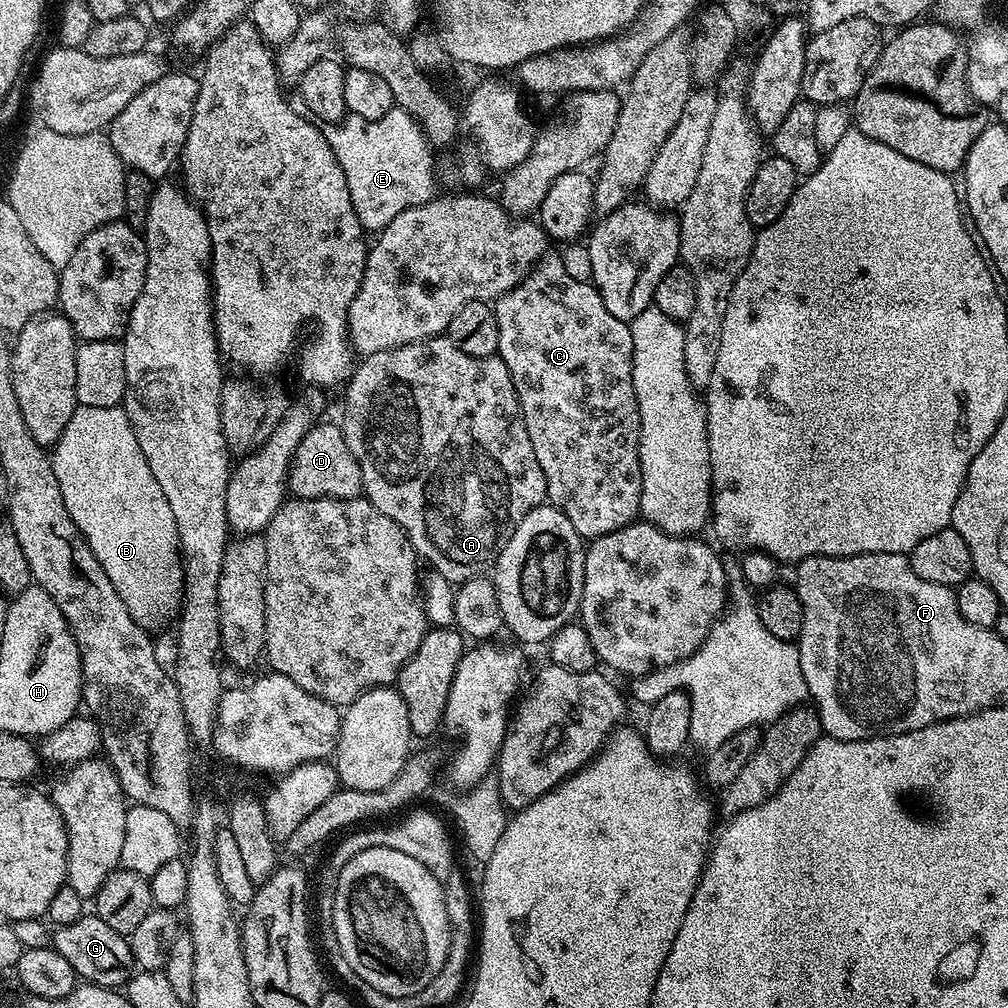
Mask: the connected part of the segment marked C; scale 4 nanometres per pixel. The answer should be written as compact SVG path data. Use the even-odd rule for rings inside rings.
M541 255L536 265L532 267L532 271L524 277L524 281L514 286L509 292L502 293L495 300L494 311L498 322L498 354L502 362L506 362L506 370L510 370L514 390L518 394L520 412L524 415L526 434L530 434L530 442L534 445L534 458L538 458L538 466L542 466L542 474L546 478L547 503L562 514L566 514L566 518L570 518L570 526L574 526L574 530L578 530L578 534L585 541L591 542L599 536L605 536L614 530L626 527L640 516L642 474L640 473L640 415L634 394L634 374L632 373L634 358L632 329L629 321L614 318L614 314L606 310L606 302L602 302L596 285L587 279L584 280L575 280L568 273L562 257Z

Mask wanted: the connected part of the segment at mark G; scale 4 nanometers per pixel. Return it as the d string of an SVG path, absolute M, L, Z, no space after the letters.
M85 914L74 922L59 925L51 933L50 944L66 958L66 962L70 962L70 966L74 966L77 977L89 984L116 990L127 985L134 975L129 937L118 934L118 930L106 926L106 922L94 914Z

